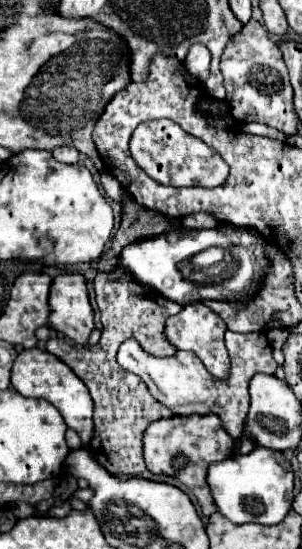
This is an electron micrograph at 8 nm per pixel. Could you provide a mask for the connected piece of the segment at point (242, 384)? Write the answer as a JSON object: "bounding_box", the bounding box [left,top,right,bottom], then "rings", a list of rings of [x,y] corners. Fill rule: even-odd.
{"bounding_box":[118,330,278,438],"rings":[[[226,330],[226,344],[228,344],[228,356],[234,356],[234,364],[230,368],[230,376],[224,380],[214,378],[200,358],[190,352],[180,352],[170,356],[170,358],[158,358],[152,354],[146,354],[142,346],[134,340],[128,338],[120,350],[118,350],[118,364],[128,370],[138,374],[164,406],[168,406],[174,414],[186,416],[186,414],[218,414],[224,428],[230,432],[232,438],[242,436],[244,420],[248,414],[250,406],[249,382],[250,378],[258,372],[262,374],[274,374],[278,364],[272,358],[272,348],[268,344],[268,338],[264,332],[250,332],[250,334],[236,334]]]}

